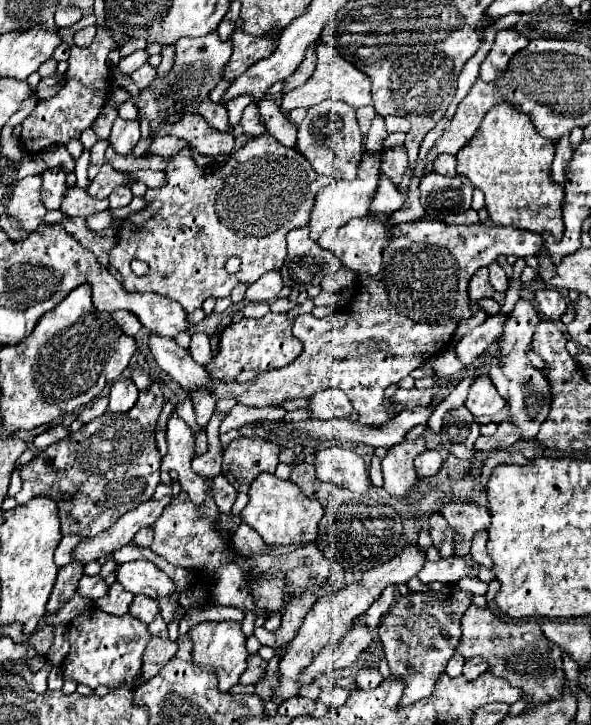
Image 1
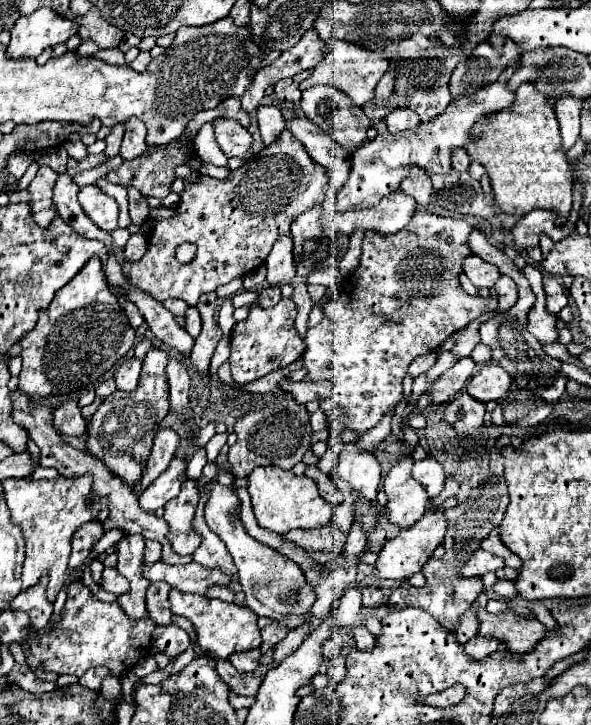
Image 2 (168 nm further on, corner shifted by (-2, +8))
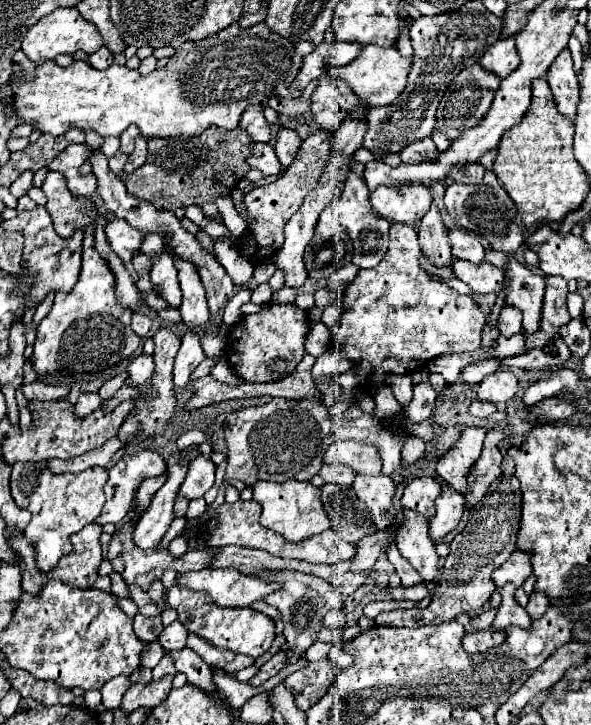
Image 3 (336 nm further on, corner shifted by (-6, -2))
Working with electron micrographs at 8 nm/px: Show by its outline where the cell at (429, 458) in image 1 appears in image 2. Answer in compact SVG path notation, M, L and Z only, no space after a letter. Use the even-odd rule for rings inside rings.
M429 456L429 458L425 458L425 460L415 462L411 474L413 474L413 478L415 478L423 488L425 488L429 500L433 500L435 496L441 494L445 474L443 474L441 464L439 464L435 458Z

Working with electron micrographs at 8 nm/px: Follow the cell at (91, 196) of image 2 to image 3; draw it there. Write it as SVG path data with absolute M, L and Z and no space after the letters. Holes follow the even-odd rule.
M109 218L105 224L105 234L111 244L111 250L125 262L129 262L133 258L133 252L141 248L143 232L139 232L137 228L131 228L125 220Z

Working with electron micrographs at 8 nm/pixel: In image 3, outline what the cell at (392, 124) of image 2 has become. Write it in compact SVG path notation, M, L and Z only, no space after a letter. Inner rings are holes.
M423 138L423 140L415 140L415 142L407 144L401 150L401 158L403 158L403 162L417 164L417 162L435 158L435 152L437 152L437 146L433 144L433 140L431 138Z

